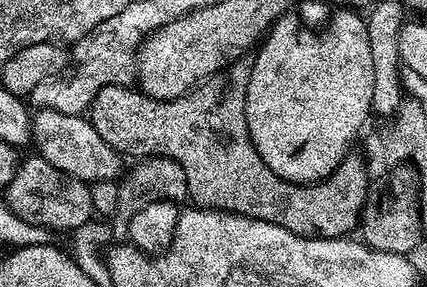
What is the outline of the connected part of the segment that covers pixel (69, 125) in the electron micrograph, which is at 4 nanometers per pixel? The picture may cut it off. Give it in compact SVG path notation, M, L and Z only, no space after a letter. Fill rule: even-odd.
M37 110L31 118L31 142L34 147L37 145L36 153L43 160L47 160L47 164L54 166L59 173L69 174L73 178L79 179L80 182L92 184L101 181L114 181L122 177L122 155L117 154L115 148L111 148L111 144L107 144L107 140L103 140L103 136L99 136L99 132L95 132L88 117L79 114L51 112L50 110Z

